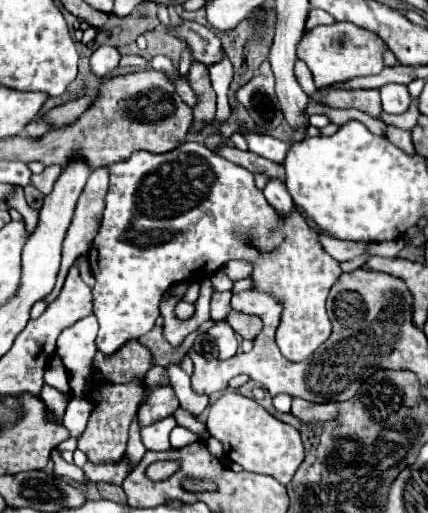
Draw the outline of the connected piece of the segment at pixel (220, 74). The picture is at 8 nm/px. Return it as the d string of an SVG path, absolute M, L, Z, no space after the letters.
M226 53L222 61L208 67L210 71L210 81L212 87L218 95L218 111L216 111L216 125L222 125L230 117L230 103L228 103L228 92L233 79L233 65L228 59Z

